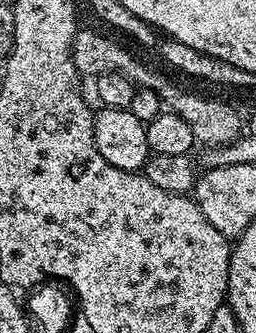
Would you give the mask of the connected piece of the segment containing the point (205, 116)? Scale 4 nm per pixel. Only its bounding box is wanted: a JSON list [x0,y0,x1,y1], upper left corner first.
[73,31,239,145]

